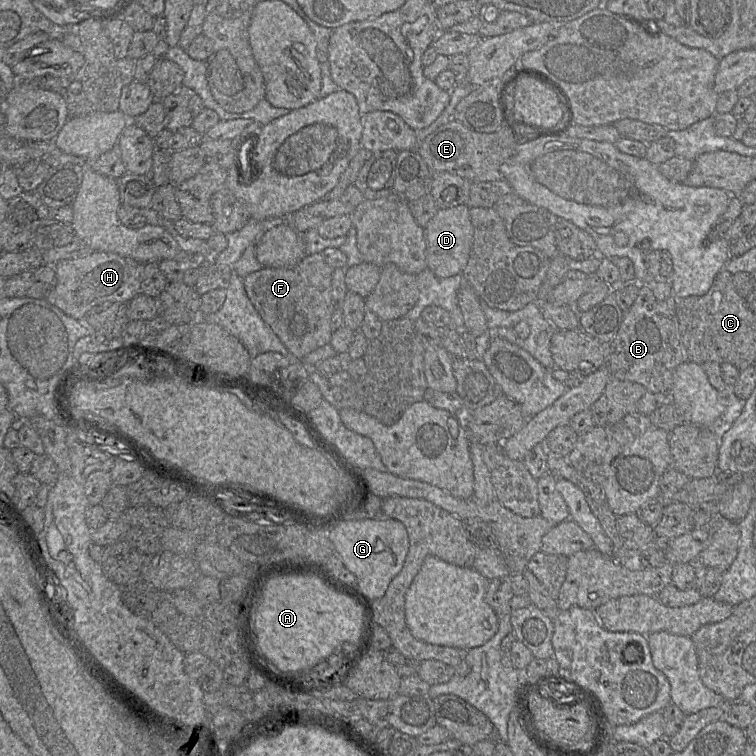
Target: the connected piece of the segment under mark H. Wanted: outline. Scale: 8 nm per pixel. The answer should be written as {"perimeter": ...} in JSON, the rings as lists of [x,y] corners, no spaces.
{"perimeter":[[[92,252],[81,258],[65,259],[54,265],[56,279],[46,300],[64,313],[83,320],[86,313],[103,302],[129,302],[141,292],[141,267],[131,258],[110,252]]]}

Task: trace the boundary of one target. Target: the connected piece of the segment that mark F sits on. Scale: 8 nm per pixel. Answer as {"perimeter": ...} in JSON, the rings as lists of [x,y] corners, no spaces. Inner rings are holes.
{"perimeter":[[[316,253],[313,255],[307,255],[300,263],[293,267],[288,268],[262,268],[259,271],[250,273],[246,277],[244,277],[244,287],[249,297],[250,301],[252,302],[253,306],[261,316],[262,320],[271,328],[271,330],[277,335],[283,345],[289,352],[290,357],[293,360],[302,361],[302,359],[315,349],[318,349],[324,345],[330,344],[331,336],[332,336],[332,329],[331,329],[331,317],[334,311],[334,304],[332,300],[332,277],[333,277],[334,269],[329,266],[321,253]]]}

